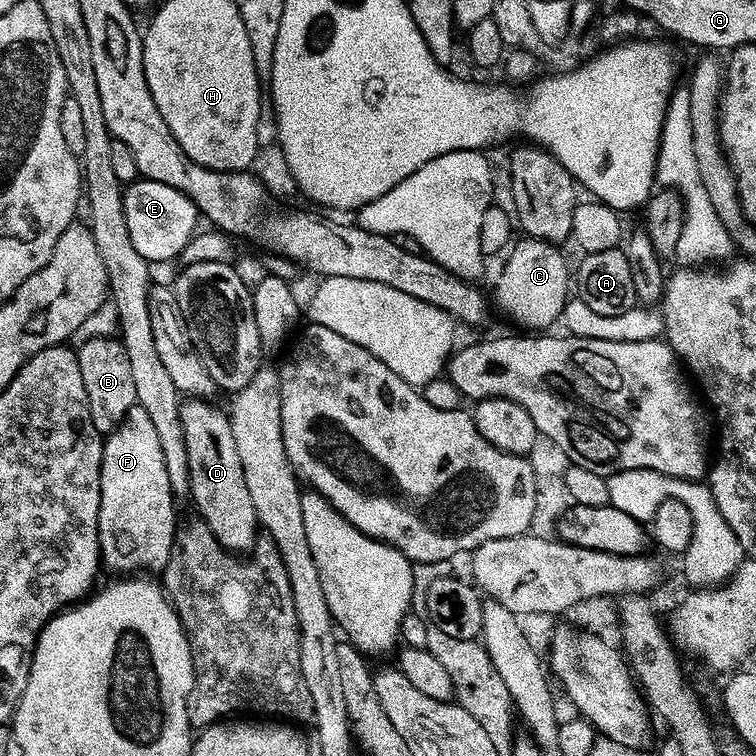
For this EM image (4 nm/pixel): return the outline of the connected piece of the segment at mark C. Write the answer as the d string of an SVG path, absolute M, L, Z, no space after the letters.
M517 239L507 253L508 261L496 280L494 304L516 324L529 324L532 330L548 330L556 319L563 317L564 306L570 299L570 268L568 272L568 264L557 245L547 240L523 239Z

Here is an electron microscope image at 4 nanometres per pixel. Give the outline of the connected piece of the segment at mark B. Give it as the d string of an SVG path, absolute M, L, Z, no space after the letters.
M115 335L92 338L90 342L79 345L75 354L78 358L78 370L82 370L82 386L86 386L90 418L100 433L113 432L122 418L126 418L129 410L137 407L130 358L126 358L123 343Z

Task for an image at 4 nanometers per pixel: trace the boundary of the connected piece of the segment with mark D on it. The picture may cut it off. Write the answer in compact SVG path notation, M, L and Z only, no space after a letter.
M188 398L180 405L182 434L186 434L186 455L190 461L190 500L196 503L199 517L214 534L221 548L233 554L251 553L258 533L258 521L254 510L254 501L250 498L250 489L246 486L246 474L242 470L242 458L238 458L238 442L234 442L234 430L227 411L215 408L212 402L204 398Z

